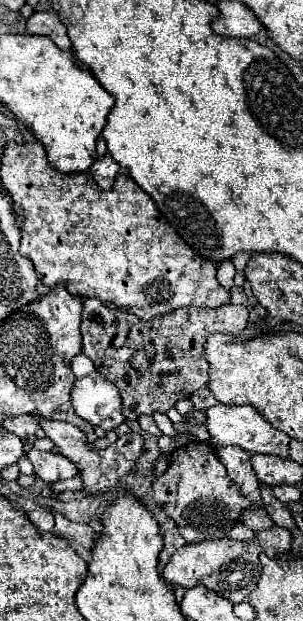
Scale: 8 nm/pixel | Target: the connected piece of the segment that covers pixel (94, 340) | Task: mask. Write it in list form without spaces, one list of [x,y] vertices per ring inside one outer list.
[[[84,299],[82,303],[82,353],[88,355],[96,369],[118,387],[122,397],[122,415],[126,419],[138,419],[140,415],[154,415],[156,411],[166,413],[172,409],[180,399],[190,399],[194,391],[208,385],[208,365],[202,359],[202,349],[208,333],[224,333],[228,335],[240,335],[248,323],[248,309],[242,305],[222,305],[216,309],[176,309],[174,313],[166,313],[162,317],[152,317],[148,321],[142,321],[134,317],[132,313],[126,313],[122,309],[110,309],[102,305],[98,299]]]

